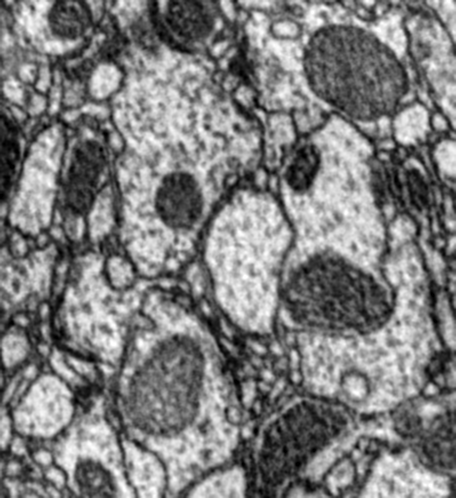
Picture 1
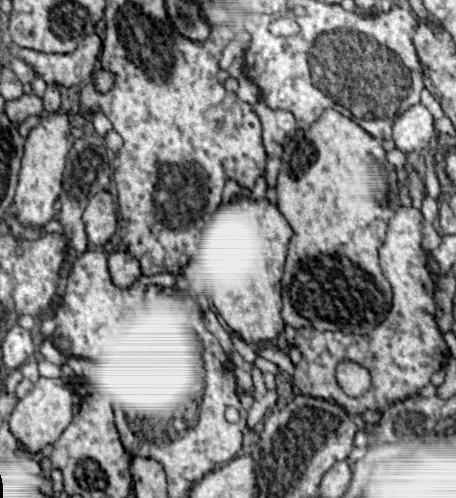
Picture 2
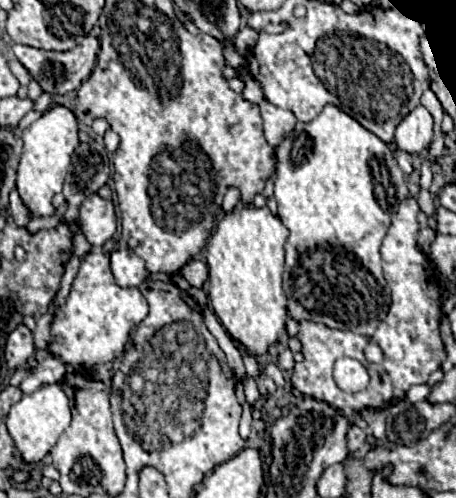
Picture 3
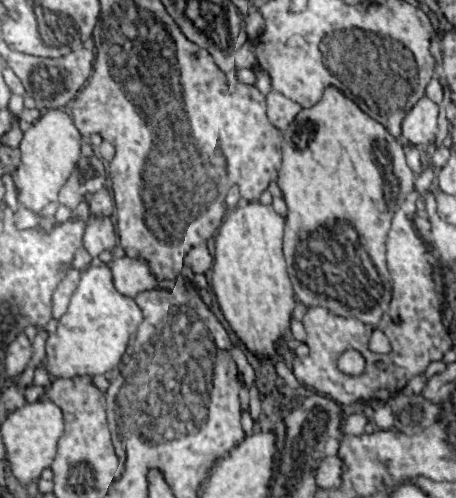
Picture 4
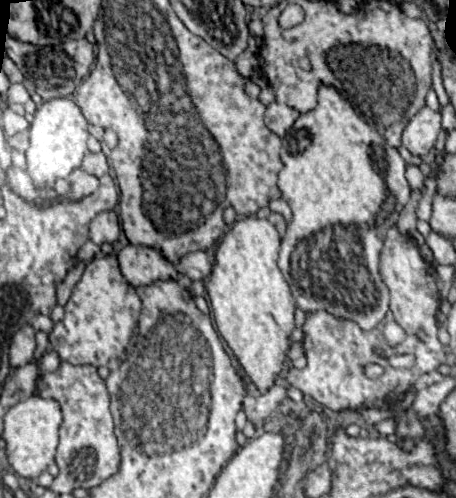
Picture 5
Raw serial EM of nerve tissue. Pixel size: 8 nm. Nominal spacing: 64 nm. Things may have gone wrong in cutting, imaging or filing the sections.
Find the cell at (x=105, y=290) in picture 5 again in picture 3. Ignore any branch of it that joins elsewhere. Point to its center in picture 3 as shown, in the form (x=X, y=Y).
(x=91, y=330)

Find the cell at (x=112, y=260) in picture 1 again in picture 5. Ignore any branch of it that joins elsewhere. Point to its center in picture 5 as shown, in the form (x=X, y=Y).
(x=142, y=266)

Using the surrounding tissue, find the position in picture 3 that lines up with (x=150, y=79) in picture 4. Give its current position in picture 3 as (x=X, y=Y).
(x=153, y=69)

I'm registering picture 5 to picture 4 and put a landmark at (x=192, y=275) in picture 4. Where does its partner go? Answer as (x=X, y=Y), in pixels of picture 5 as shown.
(x=189, y=285)

